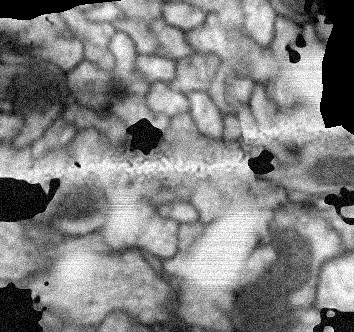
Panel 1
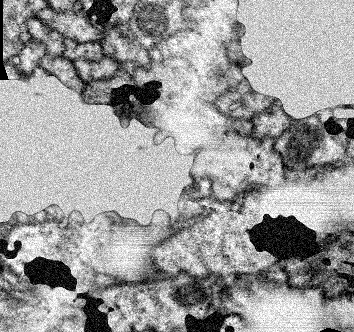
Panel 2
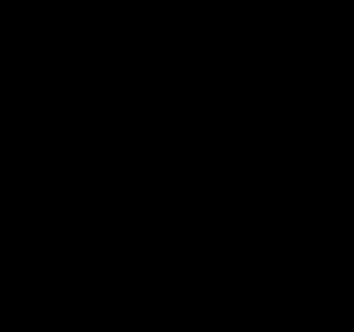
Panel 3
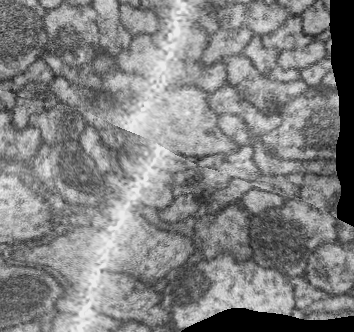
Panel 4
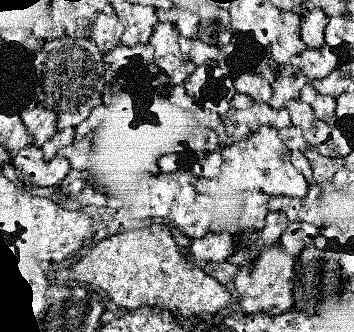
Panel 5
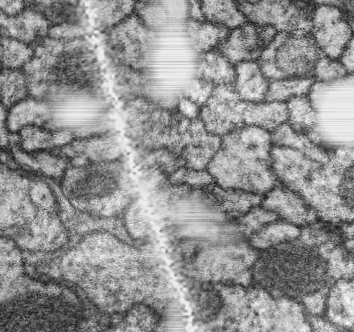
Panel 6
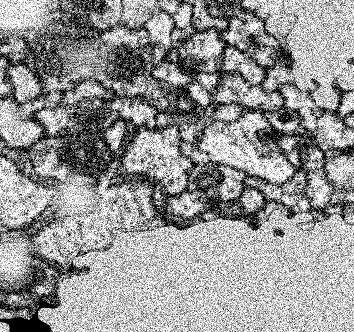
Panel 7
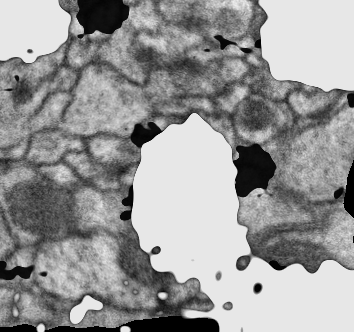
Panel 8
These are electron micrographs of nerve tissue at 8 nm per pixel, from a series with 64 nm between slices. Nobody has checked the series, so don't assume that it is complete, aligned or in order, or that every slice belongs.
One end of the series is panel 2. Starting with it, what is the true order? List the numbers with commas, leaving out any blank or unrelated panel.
2, 7, 5, 4, 8, 1, 6

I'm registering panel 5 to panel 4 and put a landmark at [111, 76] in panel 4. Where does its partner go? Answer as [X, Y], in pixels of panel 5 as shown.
[186, 103]

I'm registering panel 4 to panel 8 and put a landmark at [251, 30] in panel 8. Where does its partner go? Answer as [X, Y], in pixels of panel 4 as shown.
[46, 45]

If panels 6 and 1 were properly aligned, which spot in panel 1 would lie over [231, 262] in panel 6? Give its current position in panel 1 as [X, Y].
[206, 306]

